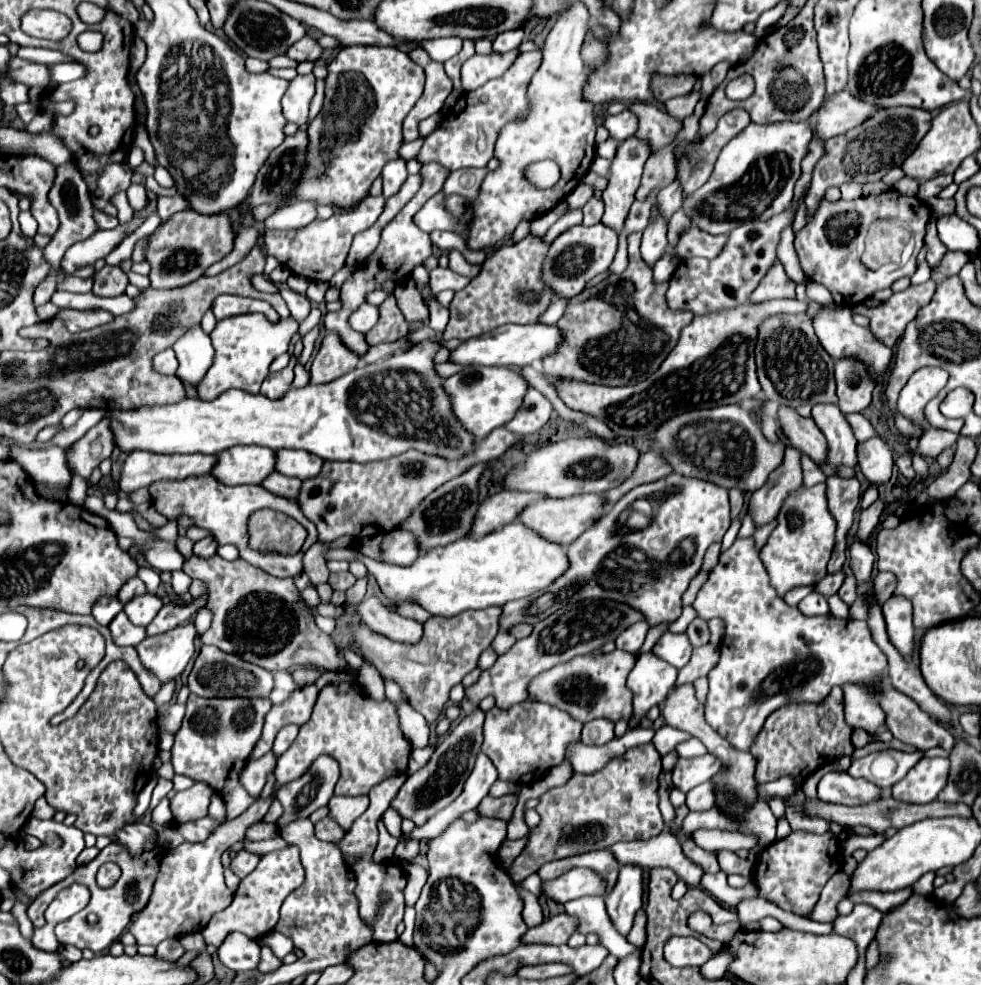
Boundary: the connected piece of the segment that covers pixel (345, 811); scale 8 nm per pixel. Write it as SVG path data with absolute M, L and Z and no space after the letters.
M367 795L356 796L332 796L328 802L328 816L336 820L344 830L350 828L350 824L358 818L358 814L364 812L366 808Z

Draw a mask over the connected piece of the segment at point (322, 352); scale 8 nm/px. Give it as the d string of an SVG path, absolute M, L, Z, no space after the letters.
M328 332L322 340L322 346L312 362L310 376L312 384L322 384L322 382L332 382L338 376L346 374L348 370L356 368L358 356L340 340L336 332Z

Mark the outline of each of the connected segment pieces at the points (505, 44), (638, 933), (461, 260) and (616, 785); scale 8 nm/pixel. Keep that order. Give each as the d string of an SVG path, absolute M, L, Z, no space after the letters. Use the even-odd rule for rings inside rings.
M516 28L516 30L508 30L508 32L502 32L494 38L494 52L510 52L514 50L520 42L524 40L524 30L522 28Z
M640 910L636 916L634 916L634 926L628 934L628 942L632 942L634 946L644 946L644 938L646 938L646 912Z
M450 250L450 262L448 262L448 268L462 274L462 276L468 276L468 278L474 278L478 272L480 272L480 264L470 264L458 250Z
M642 744L632 750L628 750L624 756L614 758L604 770L596 774L574 774L564 786L552 788L546 794L542 794L540 804L538 804L538 814L542 816L540 824L532 828L528 834L528 844L520 852L520 856L512 864L512 878L514 880L524 880L532 872L536 872L542 864L560 860L566 856L574 854L584 854L590 850L604 850L616 842L632 842L632 840L644 840L652 838L654 834L660 834L664 830L664 820L658 810L658 774L662 772L662 760L656 754L656 748L652 744Z

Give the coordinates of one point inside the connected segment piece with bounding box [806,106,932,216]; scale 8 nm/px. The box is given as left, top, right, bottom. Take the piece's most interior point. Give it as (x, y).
(864, 154)

